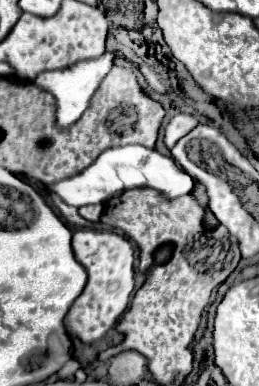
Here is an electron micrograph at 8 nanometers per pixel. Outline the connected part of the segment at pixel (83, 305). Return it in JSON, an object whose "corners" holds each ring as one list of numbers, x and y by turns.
{"corners":[[76,230,72,236,72,250,76,260,88,272,88,282,66,314,64,326,68,336,76,336,82,344,92,344,118,322,130,302,134,292,134,248,128,238,116,232]]}

